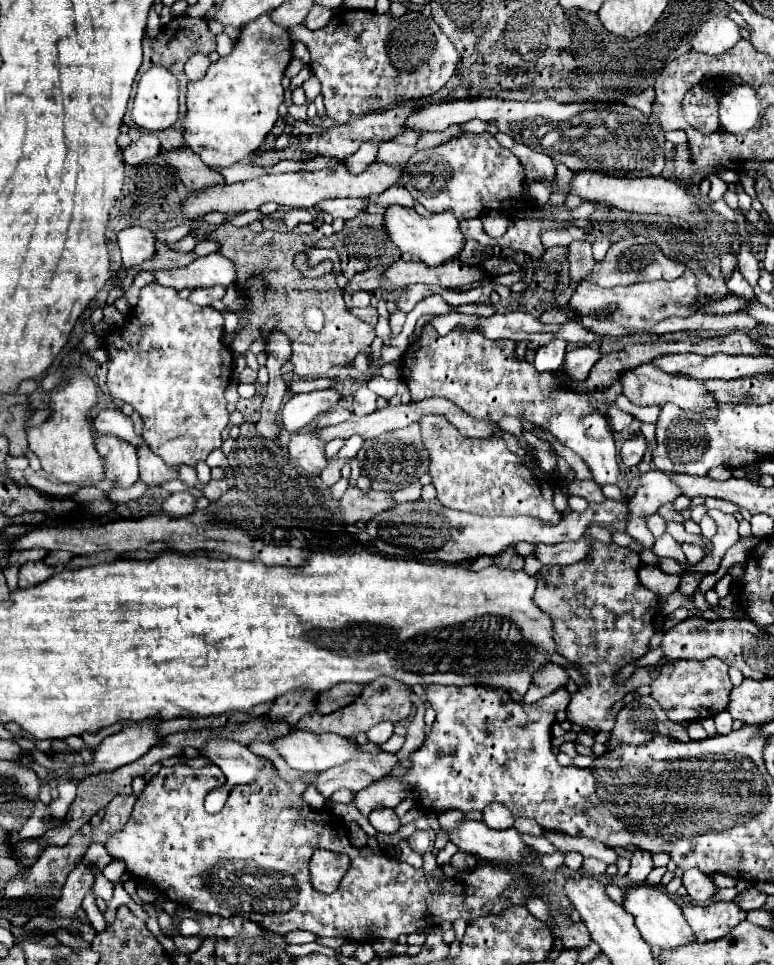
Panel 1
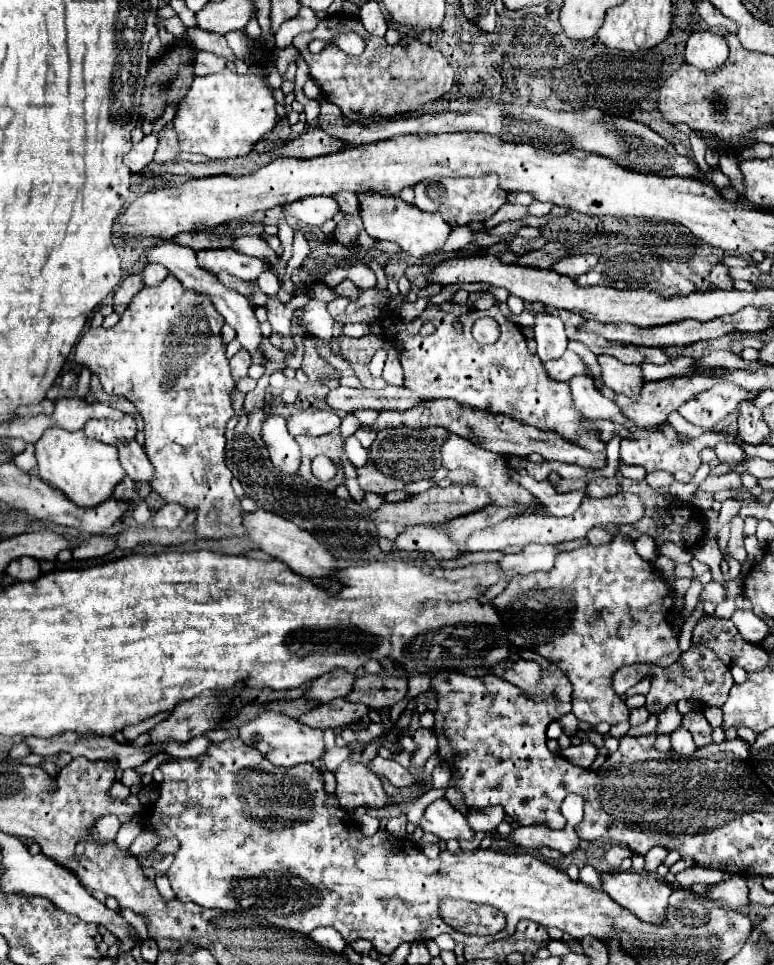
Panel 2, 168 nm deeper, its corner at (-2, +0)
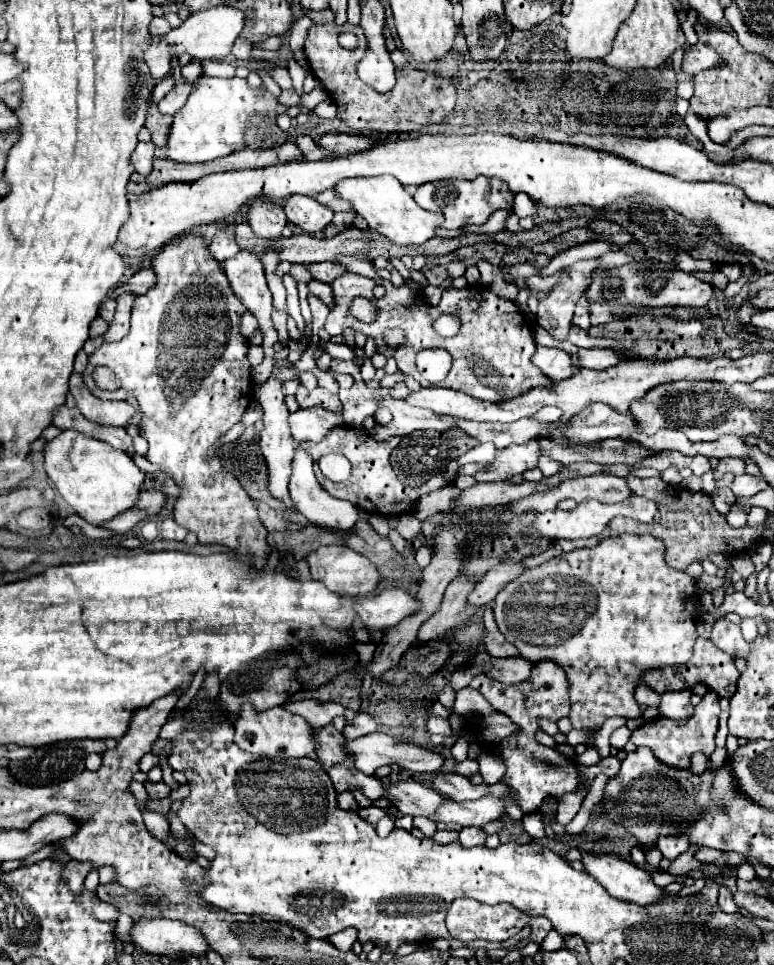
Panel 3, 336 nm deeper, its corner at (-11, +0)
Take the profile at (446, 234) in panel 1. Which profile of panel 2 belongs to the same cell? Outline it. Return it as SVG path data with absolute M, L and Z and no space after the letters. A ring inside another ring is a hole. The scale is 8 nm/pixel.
M365 191L359 193L357 197L359 197L361 221L369 237L381 241L395 241L411 257L421 259L435 253L439 247L443 247L445 239L451 233L451 225L443 221L441 213L423 213L415 205L405 203L399 195L389 195L383 191Z

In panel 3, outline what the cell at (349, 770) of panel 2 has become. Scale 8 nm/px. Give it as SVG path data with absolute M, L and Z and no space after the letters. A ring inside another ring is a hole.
M326 725L324 729L314 729L314 735L318 737L318 759L324 767L332 765L348 765L348 769L354 769L352 755L346 751L346 739L342 733L334 729L334 725Z

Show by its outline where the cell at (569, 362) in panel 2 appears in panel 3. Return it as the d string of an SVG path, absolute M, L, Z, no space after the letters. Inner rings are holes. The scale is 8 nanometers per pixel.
M538 347L532 361L536 367L542 369L544 375L548 375L552 379L552 383L564 381L564 379L572 377L572 373L576 371L576 367L572 365L572 357L558 347L552 347L552 349Z

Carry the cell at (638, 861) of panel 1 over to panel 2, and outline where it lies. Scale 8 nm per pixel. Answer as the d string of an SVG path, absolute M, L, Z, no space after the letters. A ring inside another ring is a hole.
M653 847L653 849L649 849L647 855L645 855L645 871L647 871L647 873L655 873L655 869L665 861L667 853L669 853L669 851L663 849L663 847Z

